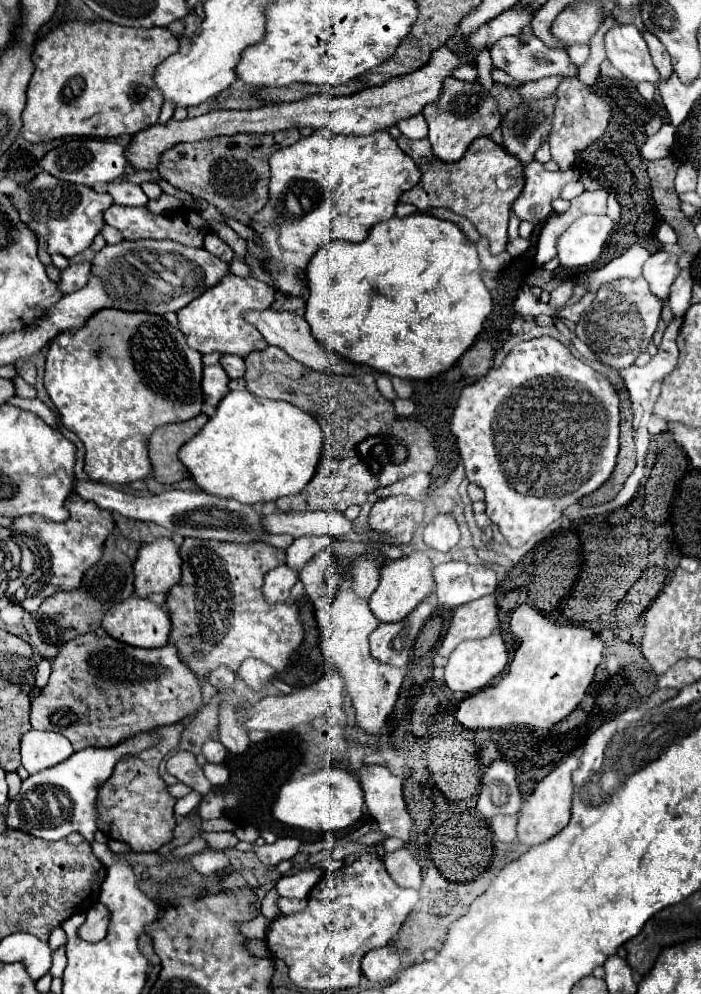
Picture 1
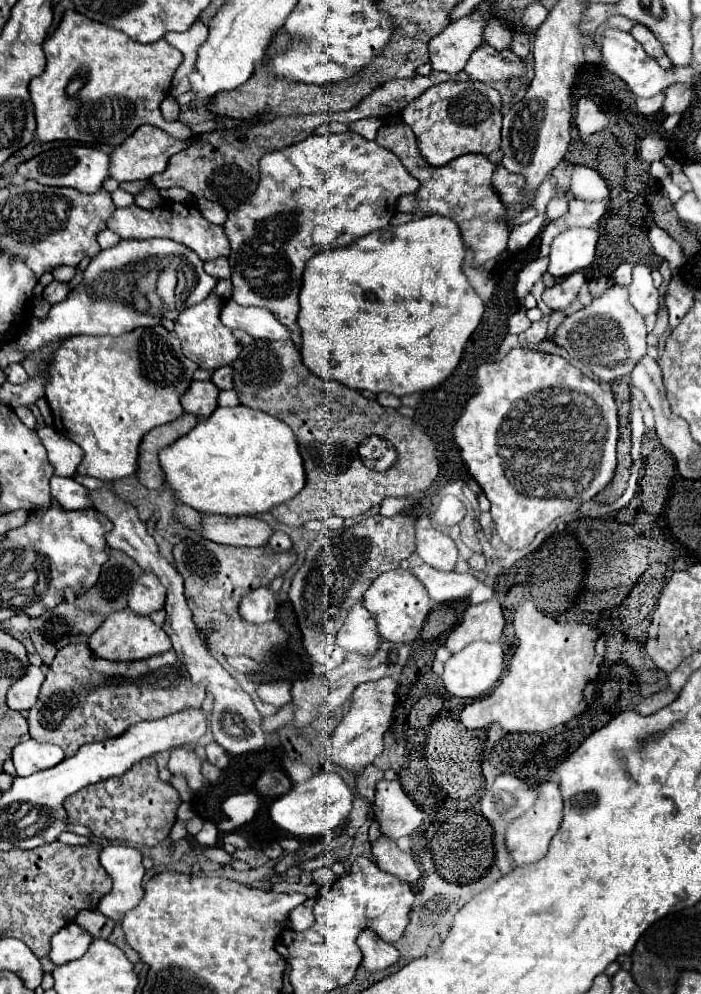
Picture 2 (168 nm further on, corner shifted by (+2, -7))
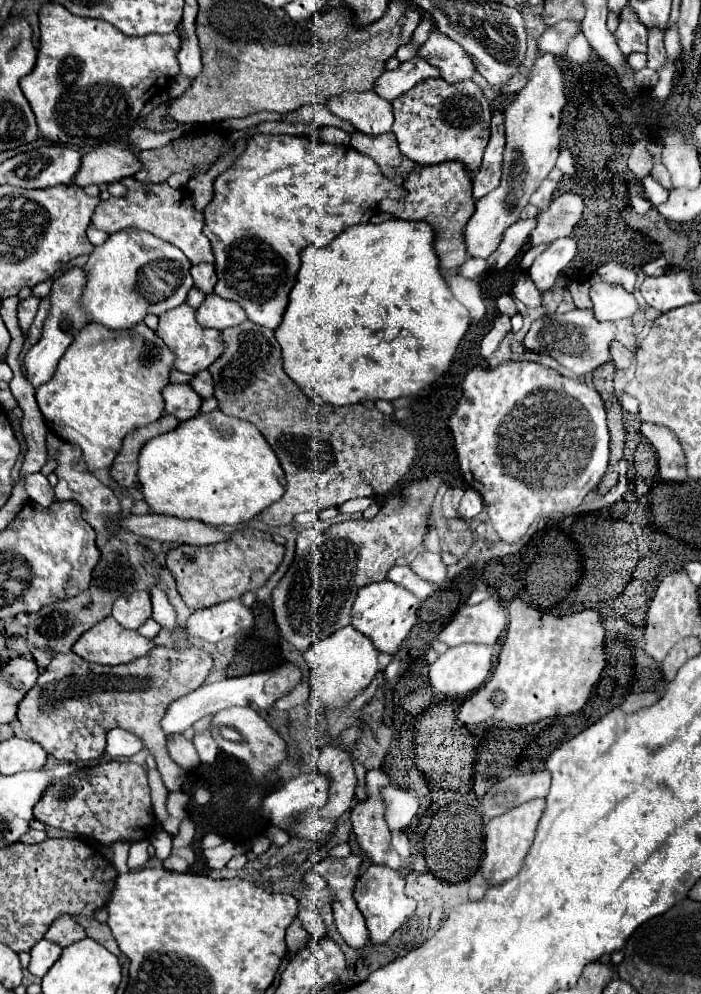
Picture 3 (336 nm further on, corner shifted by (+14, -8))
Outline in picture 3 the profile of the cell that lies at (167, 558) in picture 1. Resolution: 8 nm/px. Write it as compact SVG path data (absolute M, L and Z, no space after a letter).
M132 592L132 596L122 596L114 602L114 608L112 608L112 618L128 630L138 630L150 618L150 614L152 614L152 602L148 592Z

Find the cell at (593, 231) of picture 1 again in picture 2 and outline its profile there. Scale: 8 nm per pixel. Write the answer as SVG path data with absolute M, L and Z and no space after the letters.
M572 227L560 233L552 243L548 273L554 277L566 277L580 269L586 269L594 261L596 241L596 227Z

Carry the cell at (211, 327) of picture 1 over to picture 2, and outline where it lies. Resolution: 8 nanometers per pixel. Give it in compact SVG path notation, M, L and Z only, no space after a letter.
M210 293L202 303L192 305L180 313L174 321L174 331L182 343L182 353L192 359L200 369L218 369L224 365L232 365L240 351L250 345L254 339L246 331L232 331L220 321L220 311L224 309L224 299Z

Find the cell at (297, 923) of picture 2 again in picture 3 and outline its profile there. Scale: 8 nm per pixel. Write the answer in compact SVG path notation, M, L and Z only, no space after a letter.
M300 908L298 912L298 918L302 920L304 928L308 930L309 935L312 937L312 940L322 940L326 936L326 924L322 922L320 914L316 910L306 910L306 908Z

